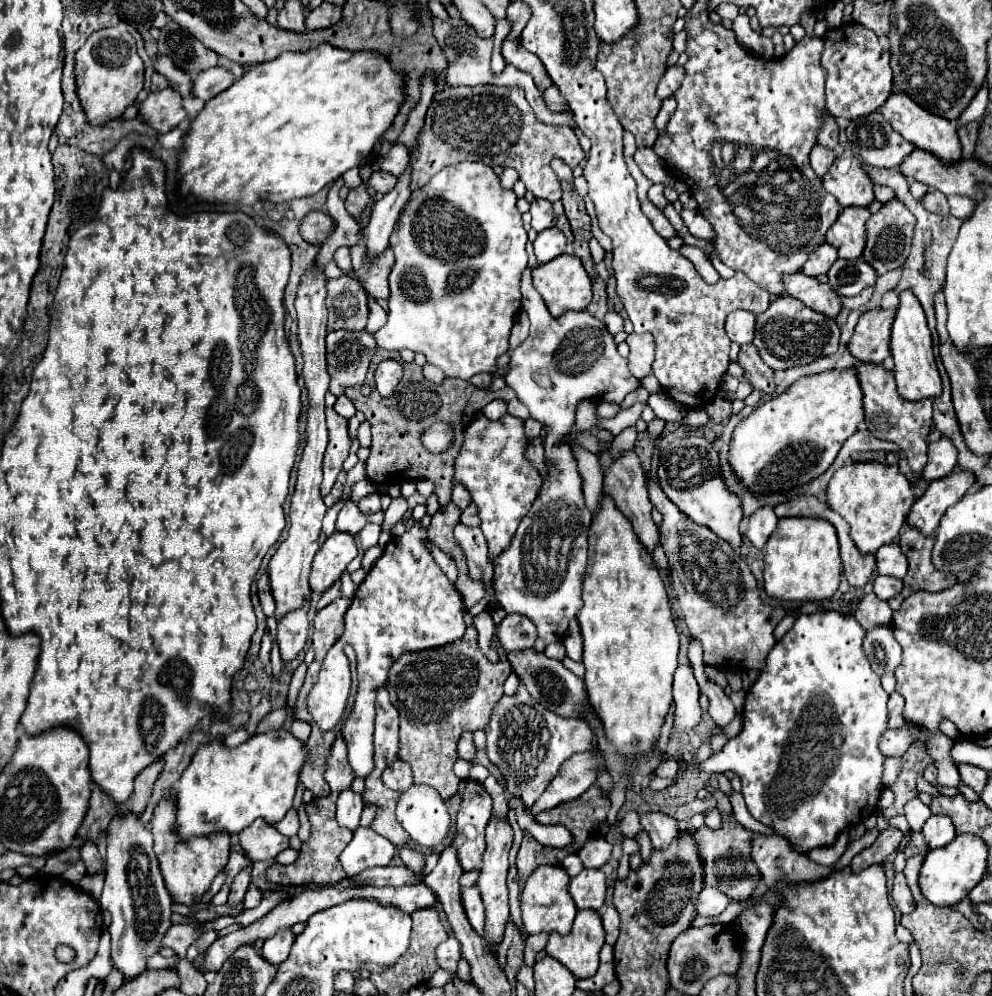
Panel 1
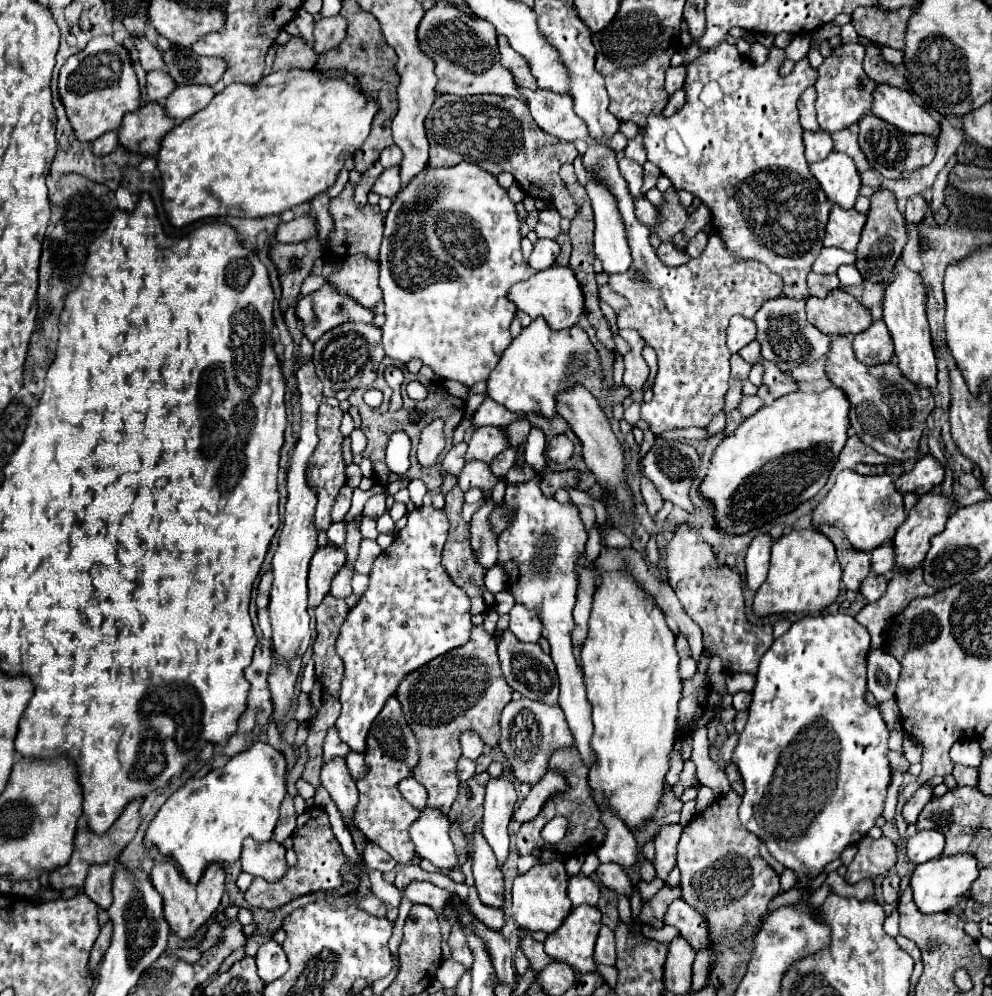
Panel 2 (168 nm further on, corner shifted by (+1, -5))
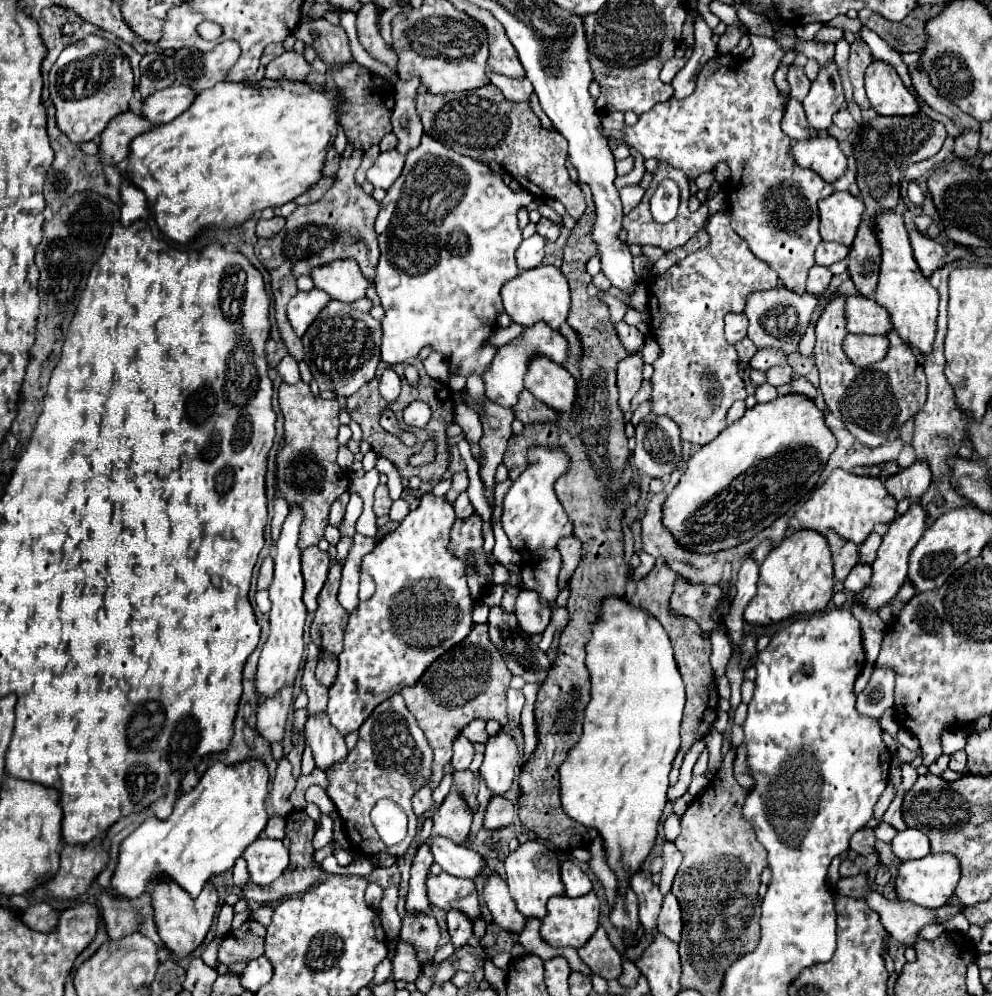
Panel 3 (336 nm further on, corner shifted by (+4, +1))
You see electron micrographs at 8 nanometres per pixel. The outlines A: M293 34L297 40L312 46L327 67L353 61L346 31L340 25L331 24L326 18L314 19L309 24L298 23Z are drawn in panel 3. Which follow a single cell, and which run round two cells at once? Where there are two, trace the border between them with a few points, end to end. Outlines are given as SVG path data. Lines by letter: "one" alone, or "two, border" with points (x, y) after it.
A: one

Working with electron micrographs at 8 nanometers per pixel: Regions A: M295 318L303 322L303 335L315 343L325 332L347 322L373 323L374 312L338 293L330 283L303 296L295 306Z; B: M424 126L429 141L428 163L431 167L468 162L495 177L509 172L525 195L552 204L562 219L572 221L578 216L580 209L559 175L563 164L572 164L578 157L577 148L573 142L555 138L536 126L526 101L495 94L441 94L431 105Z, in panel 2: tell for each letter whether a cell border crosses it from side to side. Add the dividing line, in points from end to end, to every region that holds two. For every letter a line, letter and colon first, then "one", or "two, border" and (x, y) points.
A: one
B: one

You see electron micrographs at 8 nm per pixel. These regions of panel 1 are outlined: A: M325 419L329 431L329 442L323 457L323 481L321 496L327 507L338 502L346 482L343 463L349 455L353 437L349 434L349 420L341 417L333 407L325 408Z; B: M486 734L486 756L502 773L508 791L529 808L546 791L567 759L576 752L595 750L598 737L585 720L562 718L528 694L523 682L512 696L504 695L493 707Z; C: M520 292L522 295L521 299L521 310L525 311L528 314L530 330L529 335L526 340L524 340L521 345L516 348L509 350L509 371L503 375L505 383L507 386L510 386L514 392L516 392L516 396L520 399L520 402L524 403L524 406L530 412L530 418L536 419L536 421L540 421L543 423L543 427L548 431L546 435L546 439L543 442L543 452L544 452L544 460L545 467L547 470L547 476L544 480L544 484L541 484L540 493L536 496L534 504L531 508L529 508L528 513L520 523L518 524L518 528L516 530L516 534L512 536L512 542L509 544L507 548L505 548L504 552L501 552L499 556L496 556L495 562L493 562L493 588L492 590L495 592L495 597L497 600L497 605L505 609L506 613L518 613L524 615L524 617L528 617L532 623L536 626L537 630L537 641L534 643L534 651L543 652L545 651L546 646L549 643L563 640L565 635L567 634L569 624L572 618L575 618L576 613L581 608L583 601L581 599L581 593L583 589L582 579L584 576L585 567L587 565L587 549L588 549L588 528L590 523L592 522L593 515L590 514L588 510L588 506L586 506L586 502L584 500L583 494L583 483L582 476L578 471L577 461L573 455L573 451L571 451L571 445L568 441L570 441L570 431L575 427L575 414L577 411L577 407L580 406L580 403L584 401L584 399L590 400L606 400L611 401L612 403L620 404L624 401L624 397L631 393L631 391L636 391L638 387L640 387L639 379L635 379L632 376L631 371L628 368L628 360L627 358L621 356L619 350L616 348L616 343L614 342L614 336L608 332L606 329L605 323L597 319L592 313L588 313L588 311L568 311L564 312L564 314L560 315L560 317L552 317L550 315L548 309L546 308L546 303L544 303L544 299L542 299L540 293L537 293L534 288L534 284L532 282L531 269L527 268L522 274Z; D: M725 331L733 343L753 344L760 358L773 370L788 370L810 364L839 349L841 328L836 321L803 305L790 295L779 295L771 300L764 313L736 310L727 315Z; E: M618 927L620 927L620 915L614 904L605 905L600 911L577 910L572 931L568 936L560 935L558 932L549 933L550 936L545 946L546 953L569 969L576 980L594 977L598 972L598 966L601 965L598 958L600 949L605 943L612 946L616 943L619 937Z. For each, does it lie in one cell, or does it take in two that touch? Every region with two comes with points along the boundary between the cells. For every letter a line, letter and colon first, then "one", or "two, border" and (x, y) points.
A: two, border (342, 468), (330, 490), (323, 496)
B: one
C: one
D: two, border (757, 313), (754, 322), (753, 343)
E: two, border (600, 911), (598, 913), (604, 931), (605, 942)

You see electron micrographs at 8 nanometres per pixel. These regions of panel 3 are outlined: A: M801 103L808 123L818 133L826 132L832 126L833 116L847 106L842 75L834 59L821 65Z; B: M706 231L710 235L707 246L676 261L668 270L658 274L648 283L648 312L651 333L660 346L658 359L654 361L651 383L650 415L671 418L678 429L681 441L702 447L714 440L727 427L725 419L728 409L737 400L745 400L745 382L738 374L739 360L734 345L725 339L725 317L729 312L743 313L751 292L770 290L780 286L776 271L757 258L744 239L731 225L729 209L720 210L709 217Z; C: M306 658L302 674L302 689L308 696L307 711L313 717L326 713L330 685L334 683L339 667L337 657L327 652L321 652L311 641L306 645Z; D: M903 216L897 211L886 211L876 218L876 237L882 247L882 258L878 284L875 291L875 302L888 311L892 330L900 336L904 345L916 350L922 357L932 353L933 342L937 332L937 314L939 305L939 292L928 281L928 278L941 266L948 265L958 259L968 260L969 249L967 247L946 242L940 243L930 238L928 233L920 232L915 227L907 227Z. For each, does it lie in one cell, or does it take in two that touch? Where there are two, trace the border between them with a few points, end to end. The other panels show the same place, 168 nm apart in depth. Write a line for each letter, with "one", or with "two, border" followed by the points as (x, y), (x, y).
A: one
B: one
C: two, border (322, 652), (318, 656), (314, 676), (319, 683), (328, 689)
D: two, border (908, 228), (907, 236), (913, 258), (919, 269), (928, 277)

